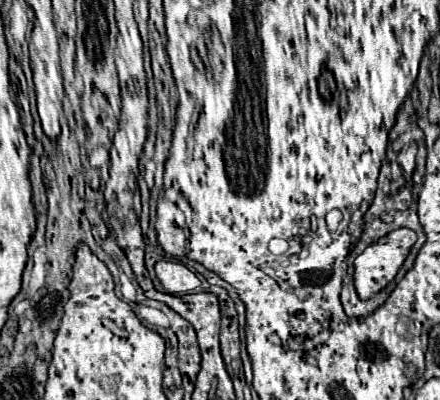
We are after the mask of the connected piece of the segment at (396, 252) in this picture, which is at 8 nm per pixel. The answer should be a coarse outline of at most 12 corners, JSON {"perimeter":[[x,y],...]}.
{"perimeter":[[403,227],[355,259],[363,301],[395,279],[415,239]]}

